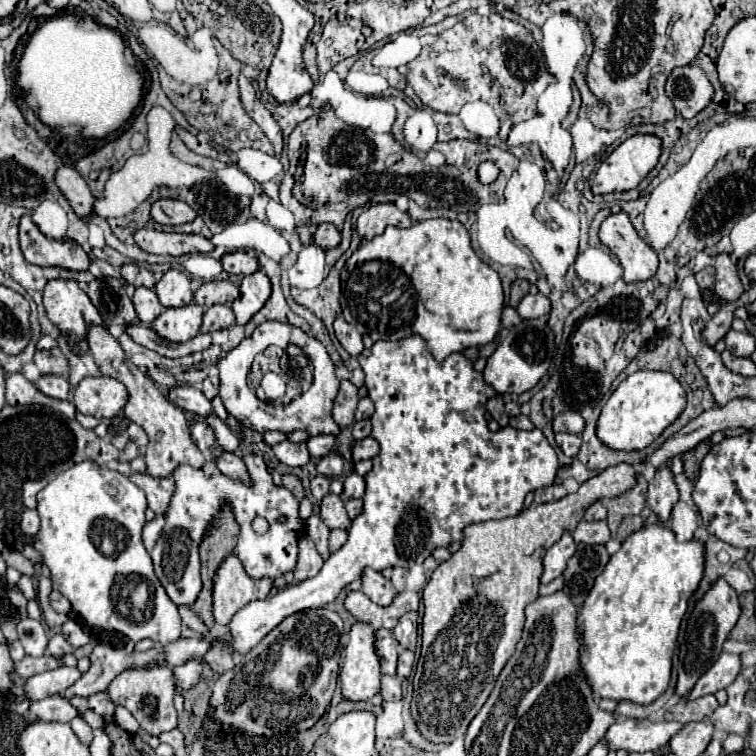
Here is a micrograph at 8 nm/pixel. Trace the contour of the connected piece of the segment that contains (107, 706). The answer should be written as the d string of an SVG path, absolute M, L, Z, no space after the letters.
M106 691L94 693L94 695L88 699L88 707L90 707L92 711L96 711L98 715L108 717L108 719L112 719L112 717L114 717L114 711L116 711L116 705L112 703L112 699L108 697Z

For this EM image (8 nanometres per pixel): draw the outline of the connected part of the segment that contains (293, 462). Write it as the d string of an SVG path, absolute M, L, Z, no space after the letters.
M282 441L282 443L272 445L272 451L274 451L274 455L278 457L278 461L284 463L284 465L288 465L288 467L300 467L300 465L306 465L308 459L310 459L308 449L306 449L306 443Z

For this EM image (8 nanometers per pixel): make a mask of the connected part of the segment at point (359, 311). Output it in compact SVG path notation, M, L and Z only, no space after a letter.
M428 219L428 221L414 223L408 229L386 227L386 231L382 235L374 237L372 241L368 241L368 243L362 241L360 249L352 253L352 257L346 261L346 265L342 269L342 297L340 297L340 303L342 303L344 319L348 323L352 323L362 335L366 333L372 339L402 339L410 333L418 333L426 339L428 349L434 353L434 357L438 357L438 361L444 361L450 353L464 351L466 347L482 347L496 337L496 333L500 331L500 311L502 311L502 303L504 303L504 293L502 293L502 283L500 283L498 273L474 253L472 245L470 245L470 235L468 235L468 231L464 229L462 223L450 221L450 219Z

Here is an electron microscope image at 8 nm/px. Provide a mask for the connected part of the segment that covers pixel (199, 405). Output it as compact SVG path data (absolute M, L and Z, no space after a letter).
M190 385L174 387L174 389L170 391L170 401L172 401L174 405L178 405L180 409L190 411L190 413L194 413L194 415L208 417L208 415L214 413L210 399L206 399L206 395L204 395L200 389L190 387Z

